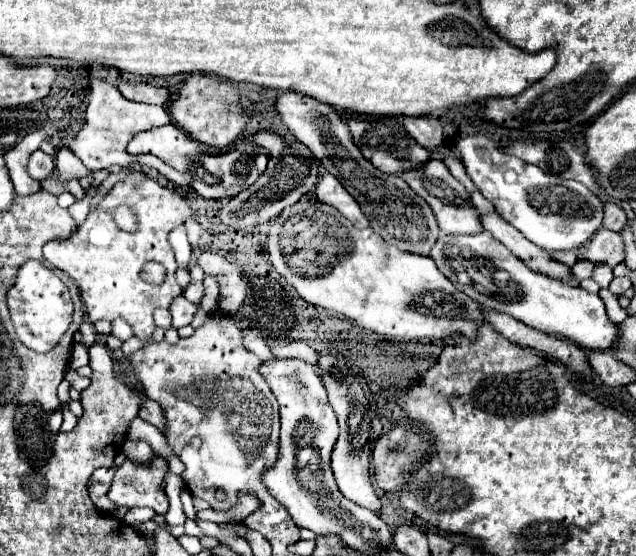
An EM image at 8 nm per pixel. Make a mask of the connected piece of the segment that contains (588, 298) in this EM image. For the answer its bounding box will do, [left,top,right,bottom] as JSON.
[430,232,618,352]

